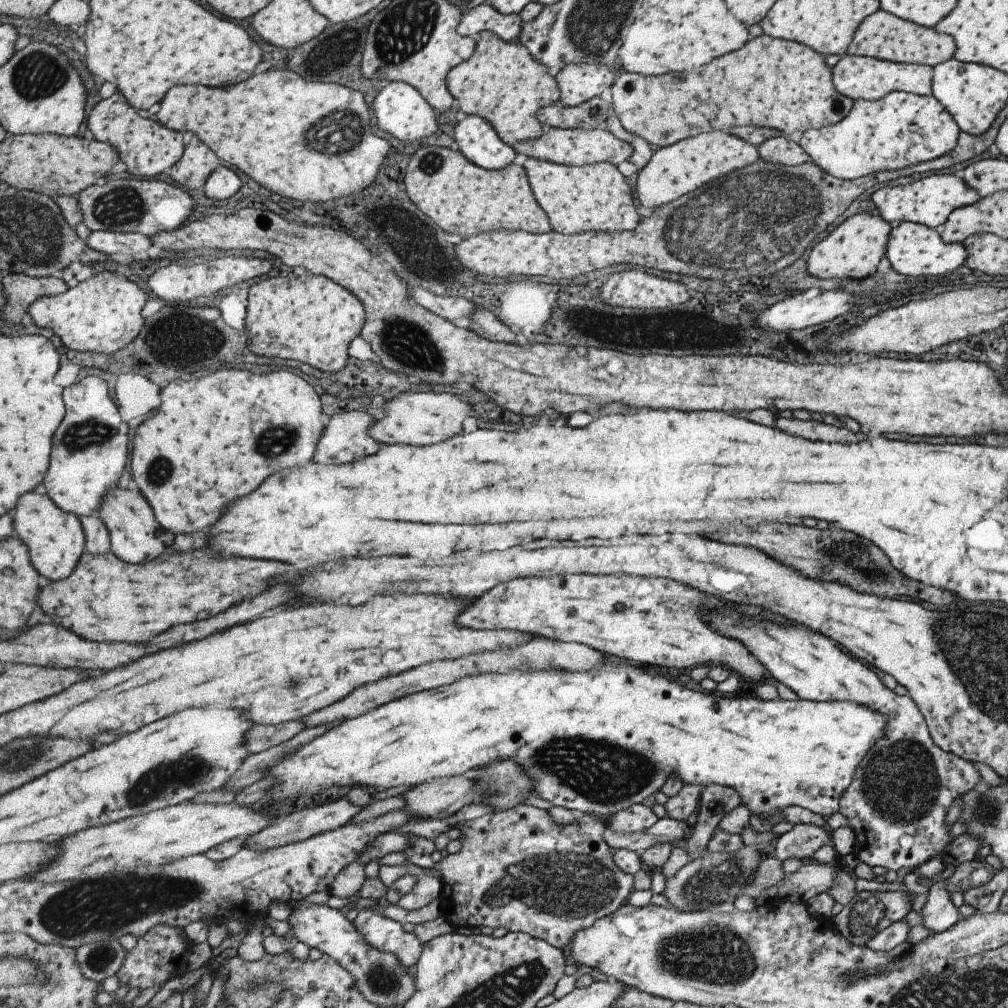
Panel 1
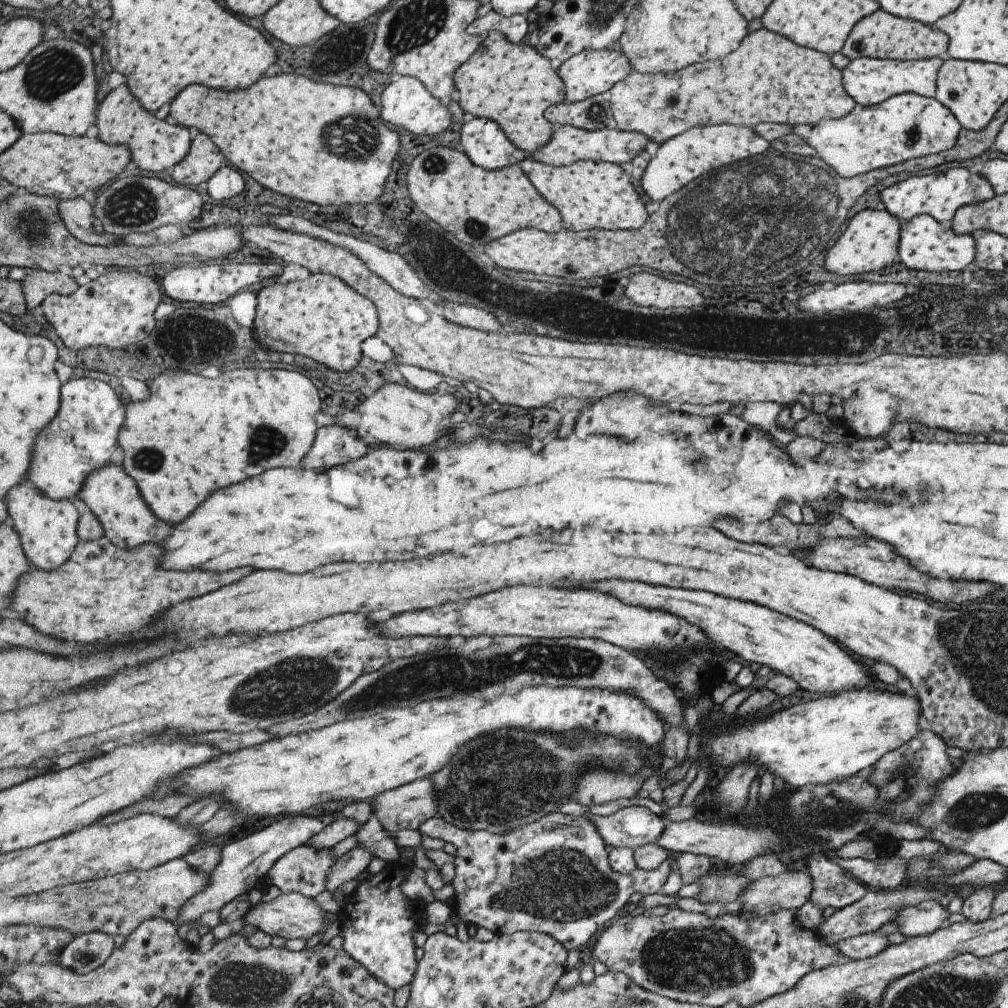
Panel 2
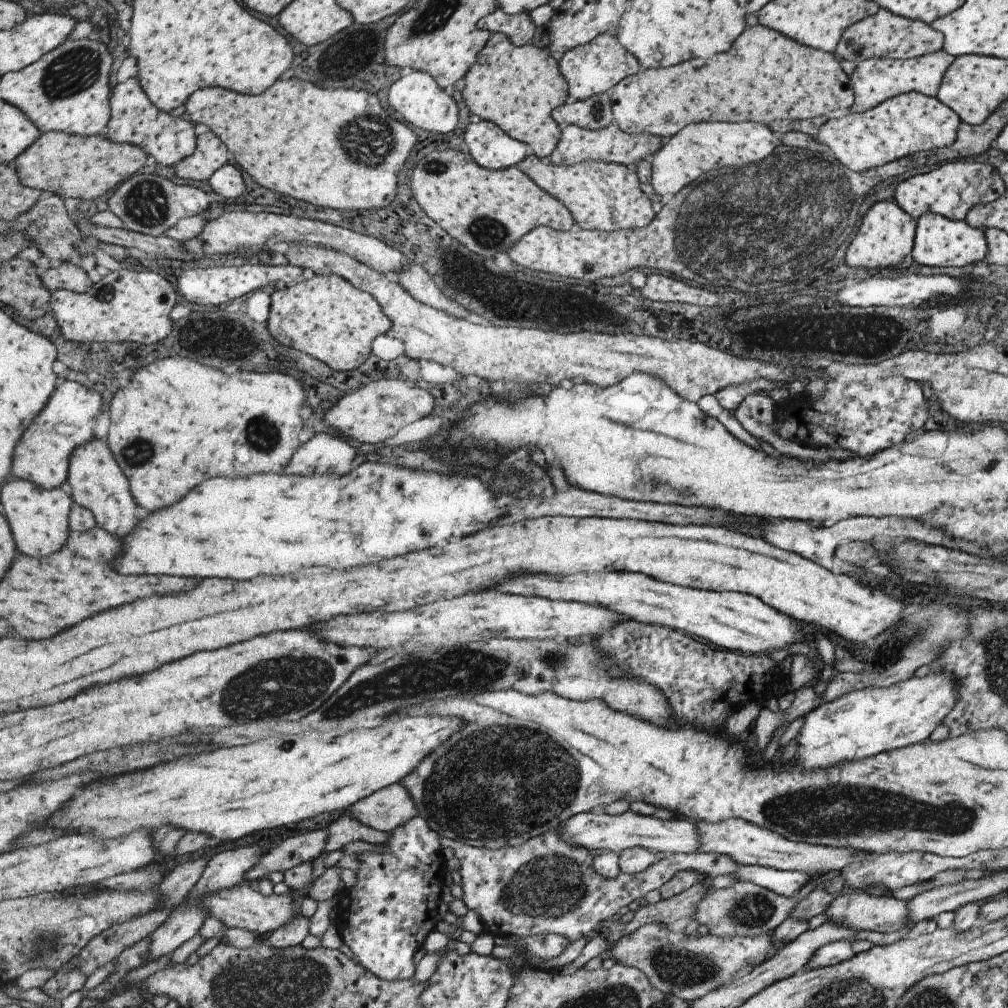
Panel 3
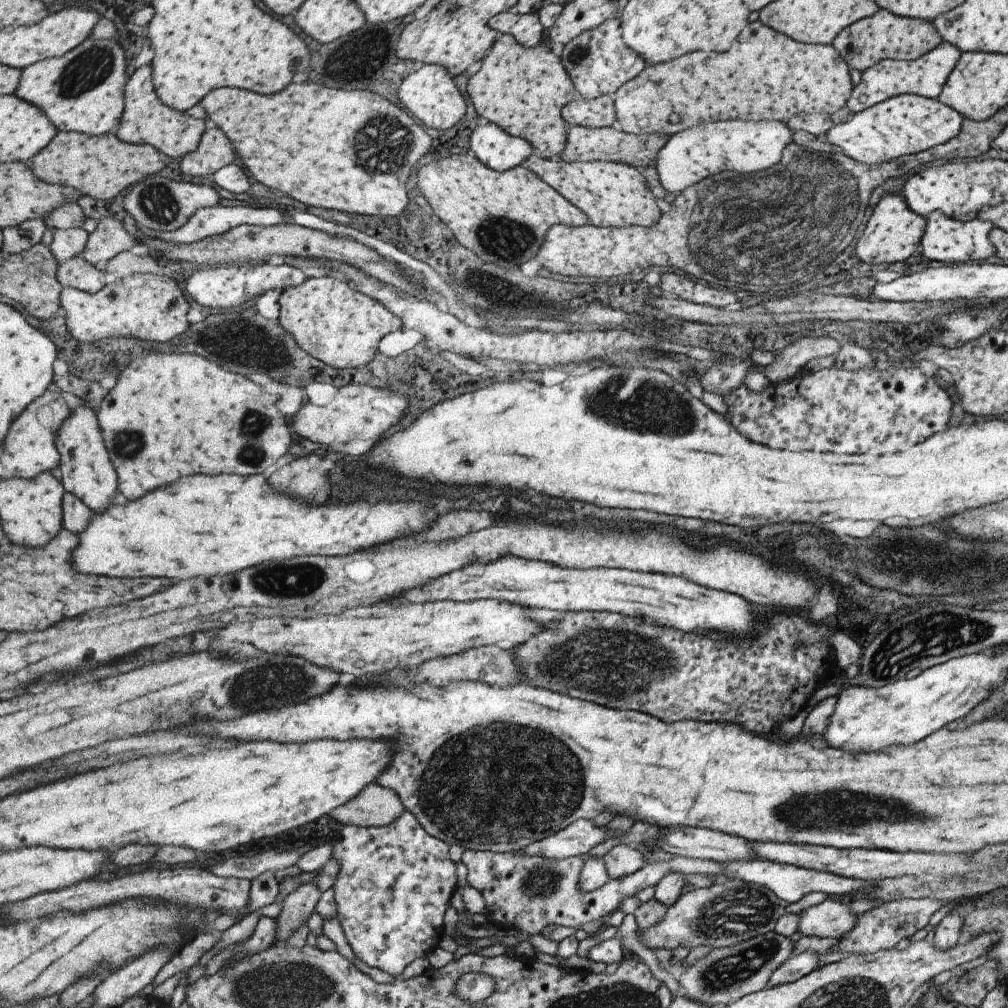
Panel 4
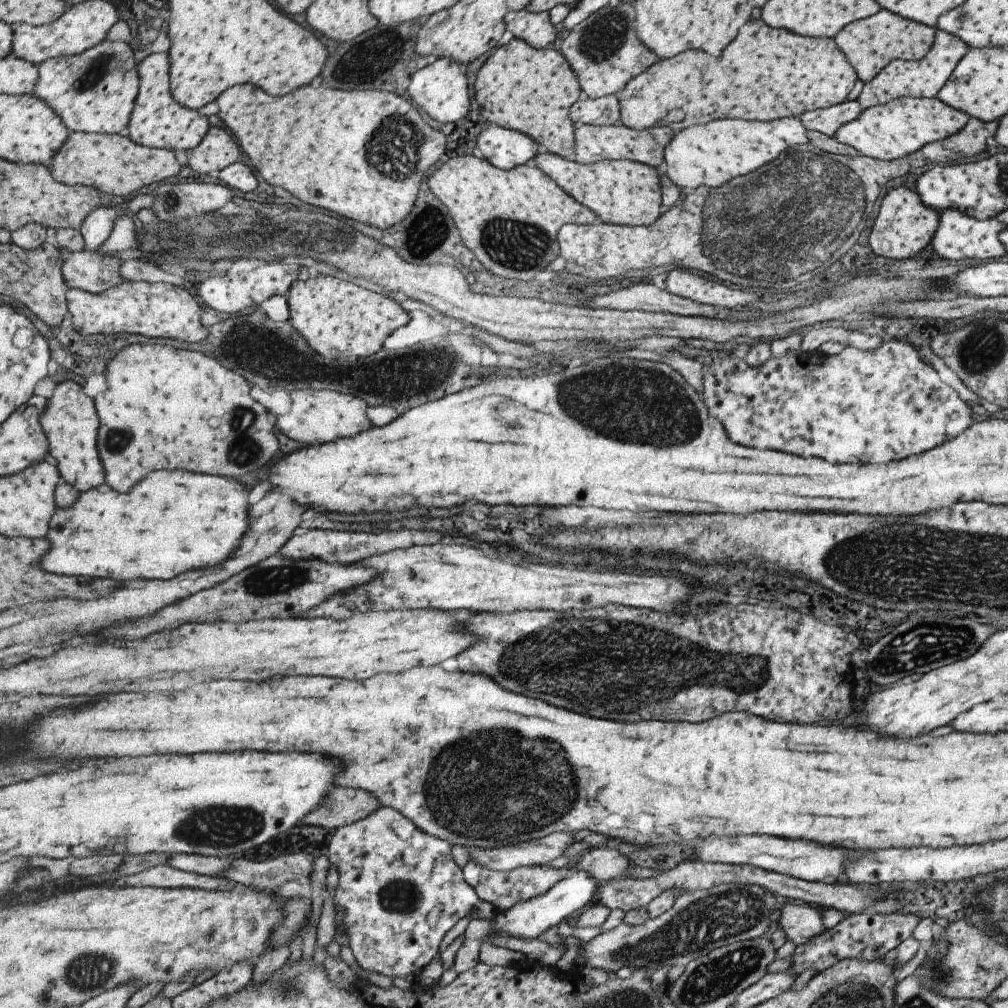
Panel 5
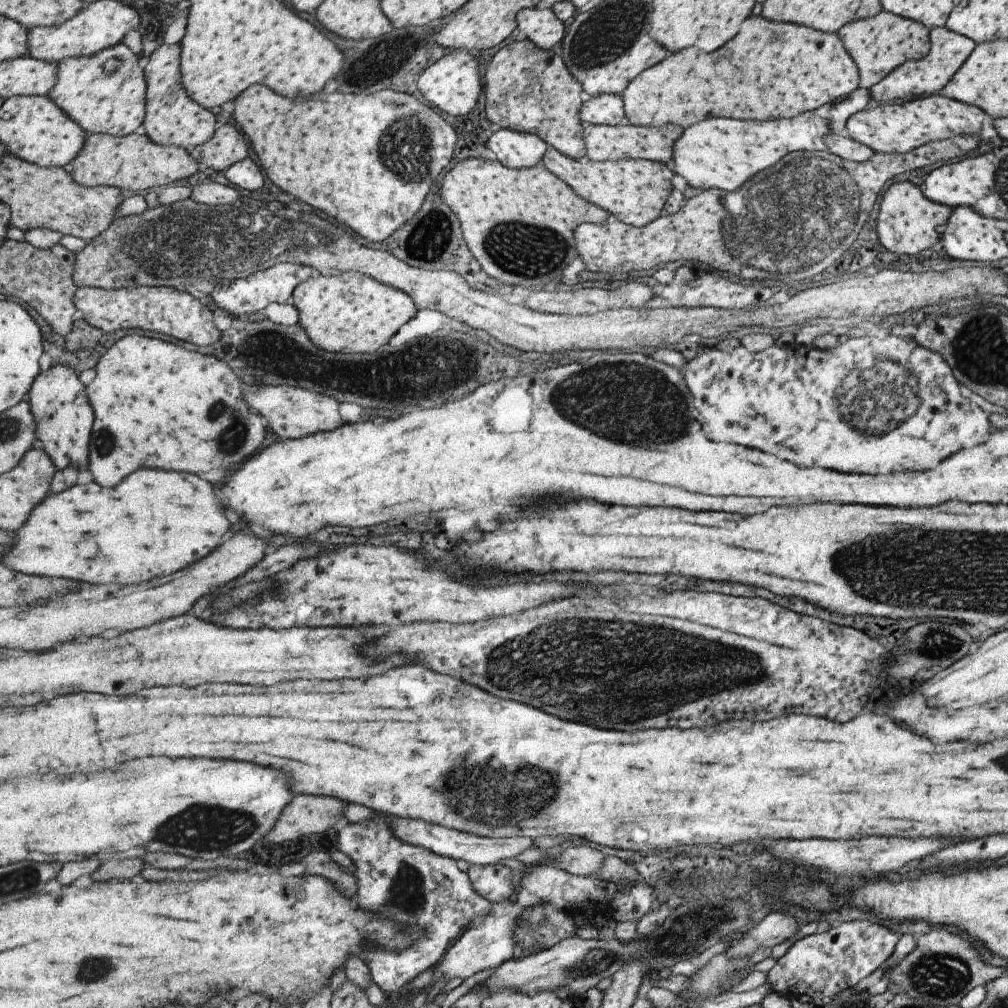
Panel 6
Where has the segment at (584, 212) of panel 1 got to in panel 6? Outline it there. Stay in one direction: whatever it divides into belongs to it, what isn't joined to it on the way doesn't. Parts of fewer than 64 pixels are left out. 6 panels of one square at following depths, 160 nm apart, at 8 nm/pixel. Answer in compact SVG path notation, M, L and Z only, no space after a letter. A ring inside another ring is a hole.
M549 149L541 164L557 178L568 183L582 199L613 214L619 222L634 227L642 227L655 220L672 189L669 183L673 176L672 169L667 169L664 163L647 159L593 162L585 158L572 159L560 151Z

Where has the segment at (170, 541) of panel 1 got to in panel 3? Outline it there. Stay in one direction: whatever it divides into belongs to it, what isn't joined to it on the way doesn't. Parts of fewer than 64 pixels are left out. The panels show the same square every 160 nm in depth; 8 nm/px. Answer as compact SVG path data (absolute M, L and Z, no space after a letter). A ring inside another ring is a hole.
M95 438L87 445L81 445L71 460L69 472L67 482L71 488L70 494L76 503L93 511L99 527L119 538L127 537L139 528L139 518L135 514L137 502L131 494L127 475L121 470L121 465L117 464L108 441Z

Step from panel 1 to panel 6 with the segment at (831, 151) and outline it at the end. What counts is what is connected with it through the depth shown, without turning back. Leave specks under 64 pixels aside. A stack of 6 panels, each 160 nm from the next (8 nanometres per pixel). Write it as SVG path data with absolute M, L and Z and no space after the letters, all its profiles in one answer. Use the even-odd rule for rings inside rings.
M937 93L914 97L906 101L871 104L868 108L852 114L845 127L849 136L871 148L875 153L903 154L931 141L943 141L951 137L979 136L985 114L978 106L965 104Z

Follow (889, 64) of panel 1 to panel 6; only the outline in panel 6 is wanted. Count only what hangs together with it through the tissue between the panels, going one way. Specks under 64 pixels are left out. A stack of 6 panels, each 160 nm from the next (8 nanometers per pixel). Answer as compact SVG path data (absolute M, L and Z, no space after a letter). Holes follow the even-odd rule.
M944 26L928 29L928 39L930 40L930 49L923 58L902 62L888 75L885 75L885 78L868 88L872 105L906 101L914 97L938 93L956 73L975 46L971 39L950 31Z

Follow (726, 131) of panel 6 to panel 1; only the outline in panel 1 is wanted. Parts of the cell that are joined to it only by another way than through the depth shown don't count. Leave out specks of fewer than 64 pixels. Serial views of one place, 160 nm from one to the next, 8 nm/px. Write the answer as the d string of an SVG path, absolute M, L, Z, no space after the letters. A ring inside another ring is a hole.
M719 130L695 134L672 145L658 148L649 157L645 166L637 170L637 178L635 178L637 200L641 205L655 209L659 205L699 189L706 182L724 177L725 174L739 170L741 167L744 168L759 158L756 146L746 140L735 138L733 134L719 132Z

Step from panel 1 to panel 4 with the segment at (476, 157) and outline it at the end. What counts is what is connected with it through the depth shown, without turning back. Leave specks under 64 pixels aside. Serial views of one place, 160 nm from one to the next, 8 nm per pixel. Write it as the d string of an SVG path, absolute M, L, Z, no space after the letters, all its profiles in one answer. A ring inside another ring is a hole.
M491 122L475 128L470 138L470 149L481 162L496 171L511 170L531 154L531 144L526 139L509 134Z

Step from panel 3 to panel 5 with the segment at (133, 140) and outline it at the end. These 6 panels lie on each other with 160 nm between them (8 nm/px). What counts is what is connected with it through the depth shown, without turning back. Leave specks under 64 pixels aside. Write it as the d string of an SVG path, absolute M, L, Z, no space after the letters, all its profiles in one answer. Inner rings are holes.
M151 53L139 64L140 93L134 106L133 118L129 122L129 136L142 145L152 147L191 151L208 136L211 126L209 118L199 114L197 109L183 106L173 96L170 79L170 54Z

